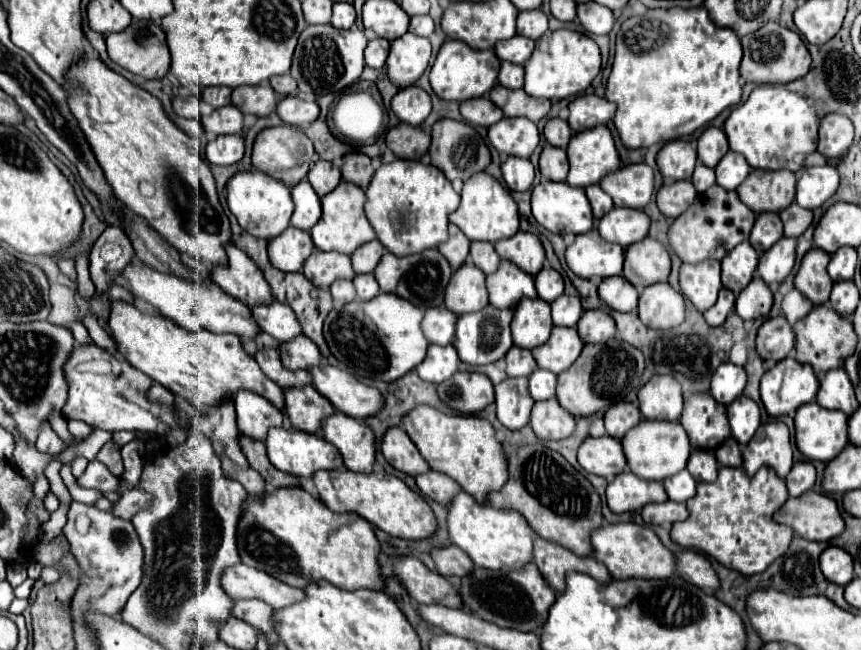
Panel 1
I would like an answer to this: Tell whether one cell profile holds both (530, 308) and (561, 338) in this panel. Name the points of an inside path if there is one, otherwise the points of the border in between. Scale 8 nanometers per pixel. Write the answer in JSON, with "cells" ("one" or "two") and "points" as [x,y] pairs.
{"cells":"two","points":[[532,350],[535,347],[538,347],[539,345],[546,343],[549,340],[549,337],[551,336],[551,331],[553,330],[554,326]]}

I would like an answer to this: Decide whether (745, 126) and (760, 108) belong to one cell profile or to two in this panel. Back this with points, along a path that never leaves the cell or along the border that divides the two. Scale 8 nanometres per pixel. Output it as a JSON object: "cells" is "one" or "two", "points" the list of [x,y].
{"cells":"one","points":[[755,117]]}

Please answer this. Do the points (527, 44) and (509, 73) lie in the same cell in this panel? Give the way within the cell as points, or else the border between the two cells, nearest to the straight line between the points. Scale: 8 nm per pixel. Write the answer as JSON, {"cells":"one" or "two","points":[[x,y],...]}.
{"cells":"two","points":[[500,62],[511,62],[523,66]]}

